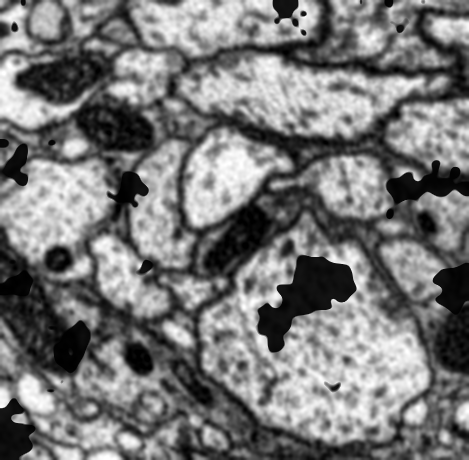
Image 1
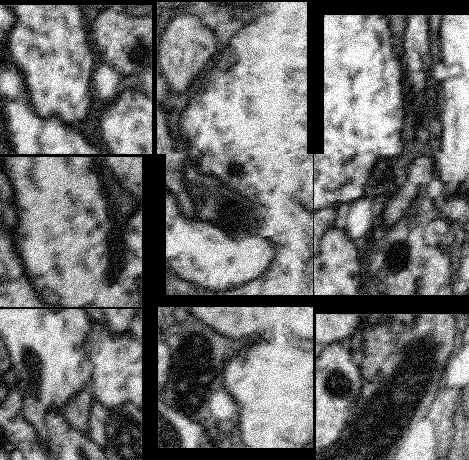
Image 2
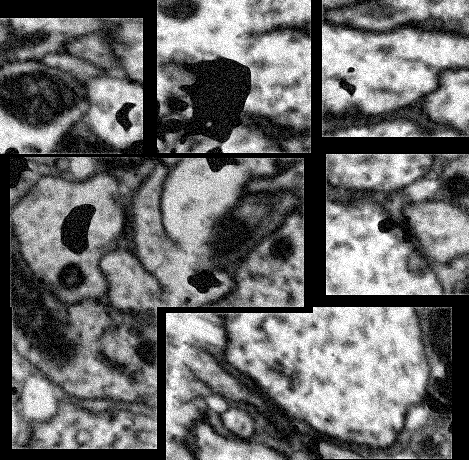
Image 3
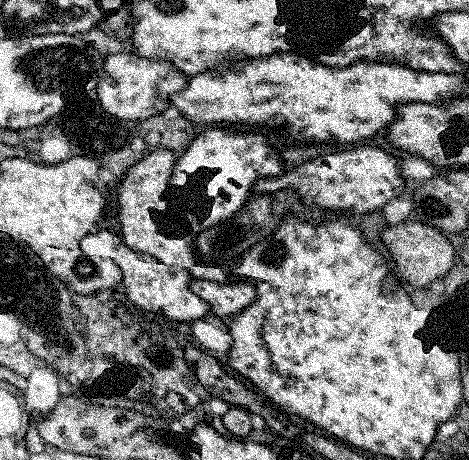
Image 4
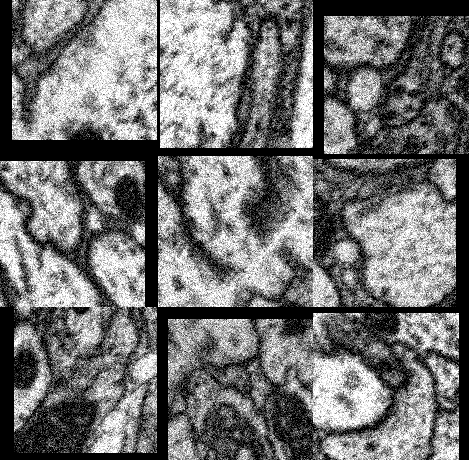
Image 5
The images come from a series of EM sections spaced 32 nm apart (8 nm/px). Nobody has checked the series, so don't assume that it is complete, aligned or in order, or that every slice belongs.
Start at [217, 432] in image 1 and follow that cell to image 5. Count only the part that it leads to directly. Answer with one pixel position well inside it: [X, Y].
[452, 51]

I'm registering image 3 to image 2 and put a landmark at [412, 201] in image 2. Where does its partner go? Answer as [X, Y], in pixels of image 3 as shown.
[207, 382]

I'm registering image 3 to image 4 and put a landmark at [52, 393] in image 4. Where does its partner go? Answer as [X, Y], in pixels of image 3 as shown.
[47, 400]

